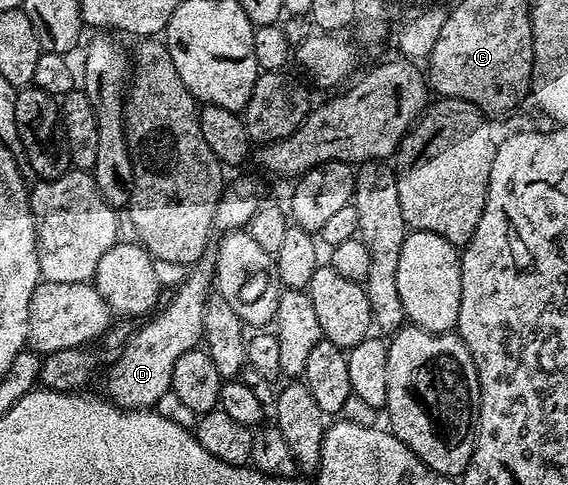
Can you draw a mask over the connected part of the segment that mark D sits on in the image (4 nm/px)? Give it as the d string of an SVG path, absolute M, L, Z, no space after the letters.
M202 262L191 267L182 283L174 288L174 297L164 305L162 313L159 316L151 315L117 353L118 361L106 372L105 395L111 402L121 404L125 409L153 409L165 398L166 392L168 396L176 358L199 347L203 339L205 302L211 291L211 265Z

